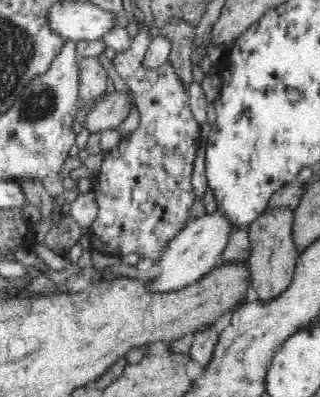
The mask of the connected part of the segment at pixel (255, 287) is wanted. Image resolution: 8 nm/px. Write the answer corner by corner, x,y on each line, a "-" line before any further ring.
285,206
274,208
264,212
247,226
250,241
247,264
250,270
251,297
261,302
268,302
280,296
292,282
295,264
300,254
291,238
294,213
294,210

